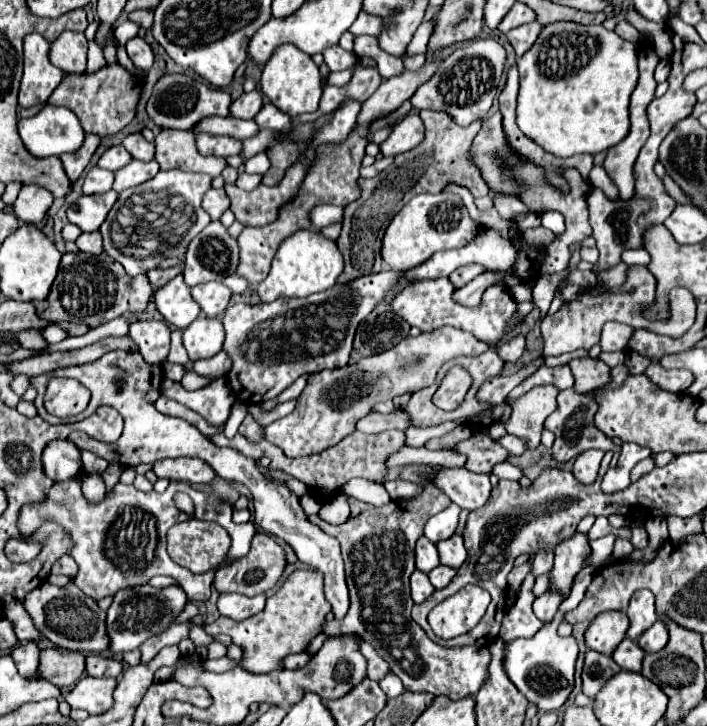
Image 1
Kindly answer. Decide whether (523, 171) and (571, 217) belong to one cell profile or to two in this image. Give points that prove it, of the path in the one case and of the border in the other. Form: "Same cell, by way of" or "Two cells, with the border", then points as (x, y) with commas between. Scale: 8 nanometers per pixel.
Same cell, by way of (547, 194)

